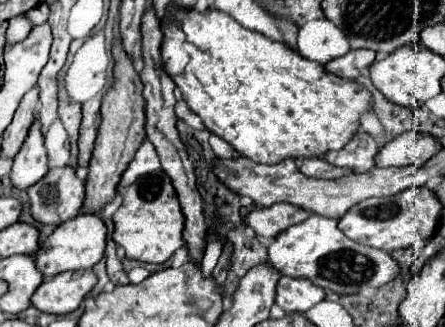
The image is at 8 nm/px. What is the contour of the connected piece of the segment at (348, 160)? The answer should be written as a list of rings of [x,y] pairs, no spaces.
[[[358,130],[342,150],[330,150],[324,158],[334,166],[350,166],[354,172],[366,172],[374,168],[376,154],[376,140],[368,132]]]

